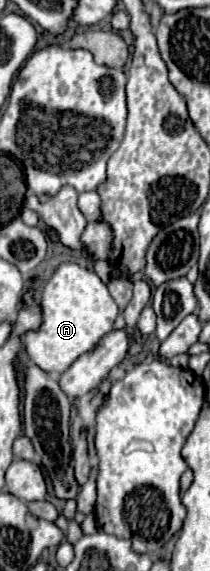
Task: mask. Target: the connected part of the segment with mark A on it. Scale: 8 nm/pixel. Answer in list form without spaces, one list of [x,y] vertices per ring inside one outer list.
[[[60,264],[52,278],[46,282],[40,296],[44,324],[36,332],[28,332],[24,338],[26,352],[36,366],[44,372],[64,372],[68,366],[92,350],[98,340],[114,328],[118,306],[108,292],[108,286],[96,276],[94,270],[86,270],[78,264]]]

